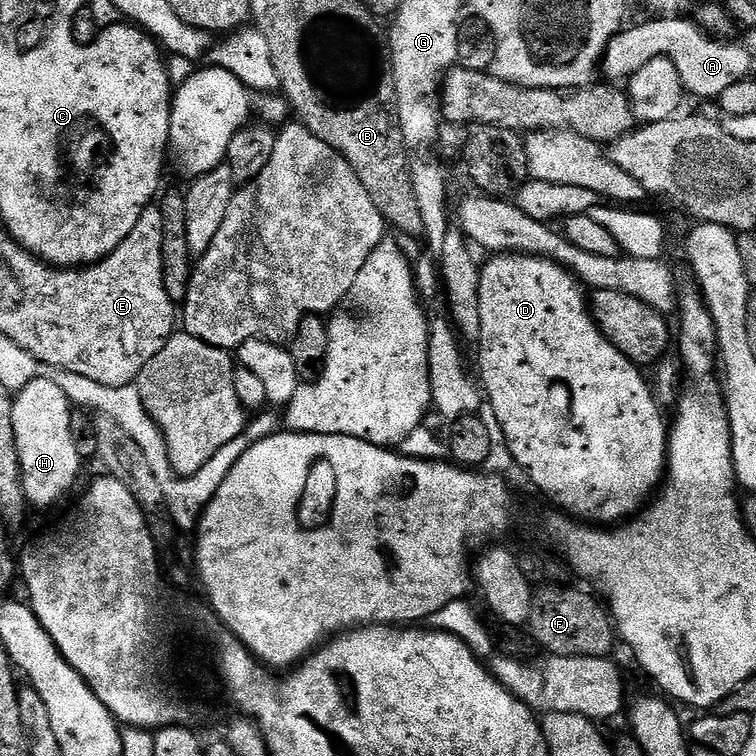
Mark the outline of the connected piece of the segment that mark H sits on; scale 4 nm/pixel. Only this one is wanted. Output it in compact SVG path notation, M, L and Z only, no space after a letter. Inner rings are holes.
M43 378L30 382L21 392L15 393L12 404L14 438L17 439L25 498L32 506L48 504L75 482L82 465L70 436L72 408L66 394L62 394L62 386Z

